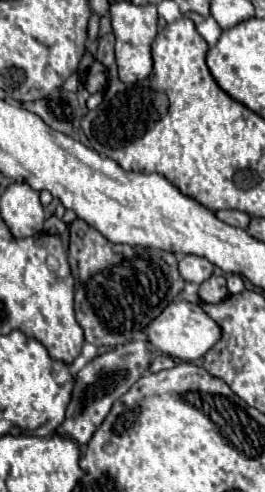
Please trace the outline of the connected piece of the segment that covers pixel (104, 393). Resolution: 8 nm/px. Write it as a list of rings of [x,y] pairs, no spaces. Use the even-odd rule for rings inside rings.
[[[142,337],[142,339],[130,341],[126,345],[120,345],[118,349],[106,351],[106,353],[94,357],[94,361],[86,363],[76,375],[72,399],[66,407],[66,417],[64,417],[62,425],[56,429],[56,433],[74,437],[74,441],[78,441],[80,445],[86,445],[90,441],[92,433],[100,427],[104,417],[110,413],[112,403],[118,397],[122,397],[138,381],[138,377],[142,377],[148,371],[150,355],[152,355],[152,351],[148,347],[148,341]]]

